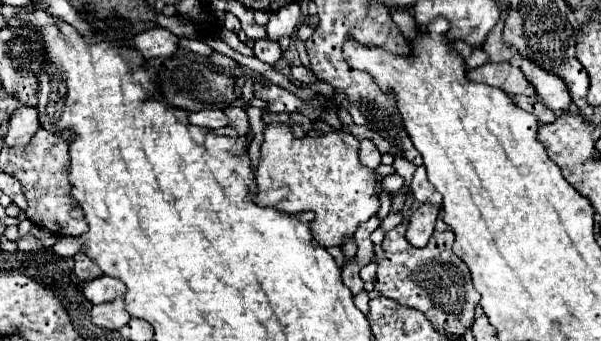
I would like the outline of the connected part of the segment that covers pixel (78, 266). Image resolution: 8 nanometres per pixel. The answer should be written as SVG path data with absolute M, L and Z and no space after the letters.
M77 255L75 257L75 275L81 279L81 281L87 281L87 279L91 279L91 277L99 277L99 267L89 259L89 257L85 257L85 255Z

